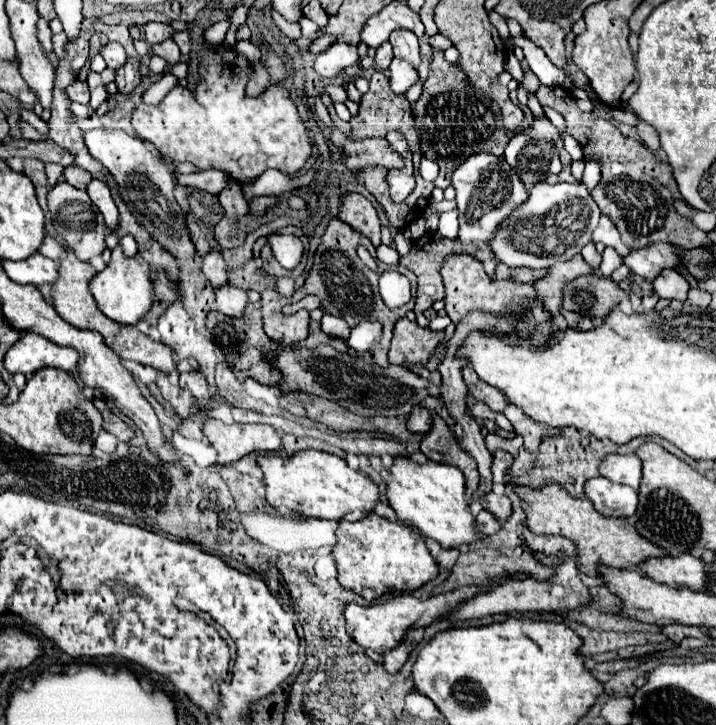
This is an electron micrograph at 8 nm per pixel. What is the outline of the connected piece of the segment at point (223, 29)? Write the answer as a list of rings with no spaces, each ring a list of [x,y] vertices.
[[[223,20],[211,25],[204,32],[204,40],[207,44],[221,45],[224,41],[217,41],[217,39],[224,39],[229,29],[229,20]]]

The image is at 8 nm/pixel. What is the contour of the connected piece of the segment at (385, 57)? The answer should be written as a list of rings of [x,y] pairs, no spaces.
[[[385,42],[385,44],[381,44],[381,46],[377,48],[377,52],[375,52],[375,66],[377,66],[377,70],[385,72],[385,70],[389,68],[391,60],[393,60],[393,50],[391,50],[391,44]]]

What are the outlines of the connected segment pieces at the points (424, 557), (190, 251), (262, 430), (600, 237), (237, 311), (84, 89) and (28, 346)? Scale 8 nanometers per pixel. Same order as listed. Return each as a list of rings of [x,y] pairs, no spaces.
[[[369,514],[357,522],[341,520],[337,534],[339,542],[333,548],[333,556],[339,570],[337,578],[345,588],[355,590],[355,580],[359,580],[359,586],[381,596],[385,592],[413,592],[437,578],[437,564],[429,554],[423,536],[401,522],[389,522],[377,514]]]
[[[89,130],[83,134],[83,142],[89,154],[113,174],[119,184],[123,202],[127,202],[127,208],[137,218],[137,222],[151,234],[151,238],[157,240],[177,260],[195,258],[197,252],[185,224],[185,214],[173,196],[175,180],[163,158],[151,152],[141,138],[129,136],[123,130]]]
[[[207,420],[203,432],[217,450],[219,464],[231,464],[257,450],[281,450],[283,442],[273,426],[263,424],[223,424]]]
[[[601,216],[599,226],[593,230],[591,242],[603,242],[605,246],[615,248],[615,250],[617,250],[621,256],[629,252],[629,248],[627,248],[627,246],[621,242],[621,238],[619,238],[619,232],[617,232],[615,224],[613,224],[613,222],[611,222],[607,216]]]
[[[223,286],[215,292],[217,296],[217,312],[231,316],[231,318],[243,318],[245,316],[245,308],[249,304],[247,292],[241,288],[233,288],[233,286]]]
[[[75,80],[71,86],[67,86],[67,96],[73,102],[81,102],[81,104],[89,104],[89,86],[83,80]]]
[[[27,332],[19,338],[17,344],[9,348],[3,364],[11,374],[21,372],[29,376],[45,366],[61,368],[65,372],[77,372],[77,360],[77,350],[57,346],[43,336]]]

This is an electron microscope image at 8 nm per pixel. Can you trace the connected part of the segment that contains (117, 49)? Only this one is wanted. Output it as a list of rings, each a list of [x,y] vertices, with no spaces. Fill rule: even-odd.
[[[109,42],[107,46],[103,46],[103,50],[101,50],[101,56],[105,58],[107,66],[109,66],[109,68],[113,68],[113,70],[121,68],[121,66],[125,64],[125,60],[127,60],[125,48],[123,48],[121,44],[117,44],[117,42]]]

